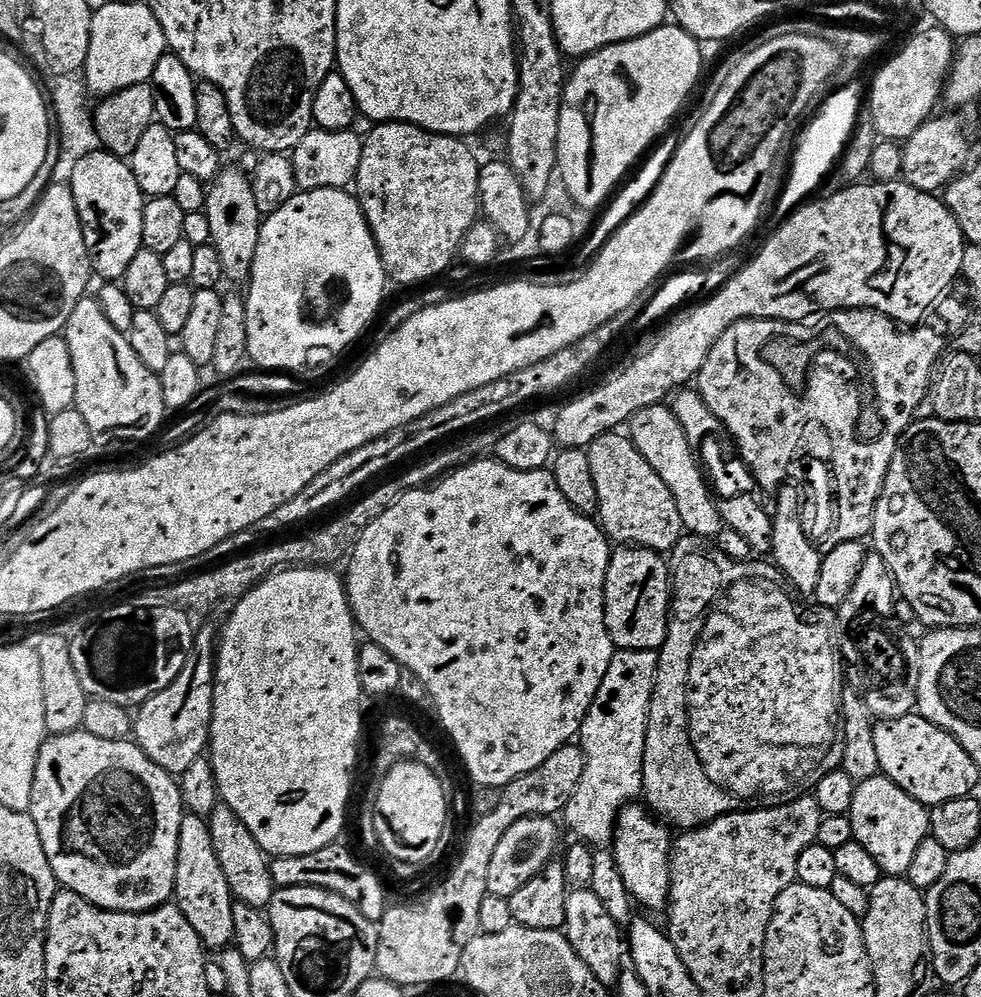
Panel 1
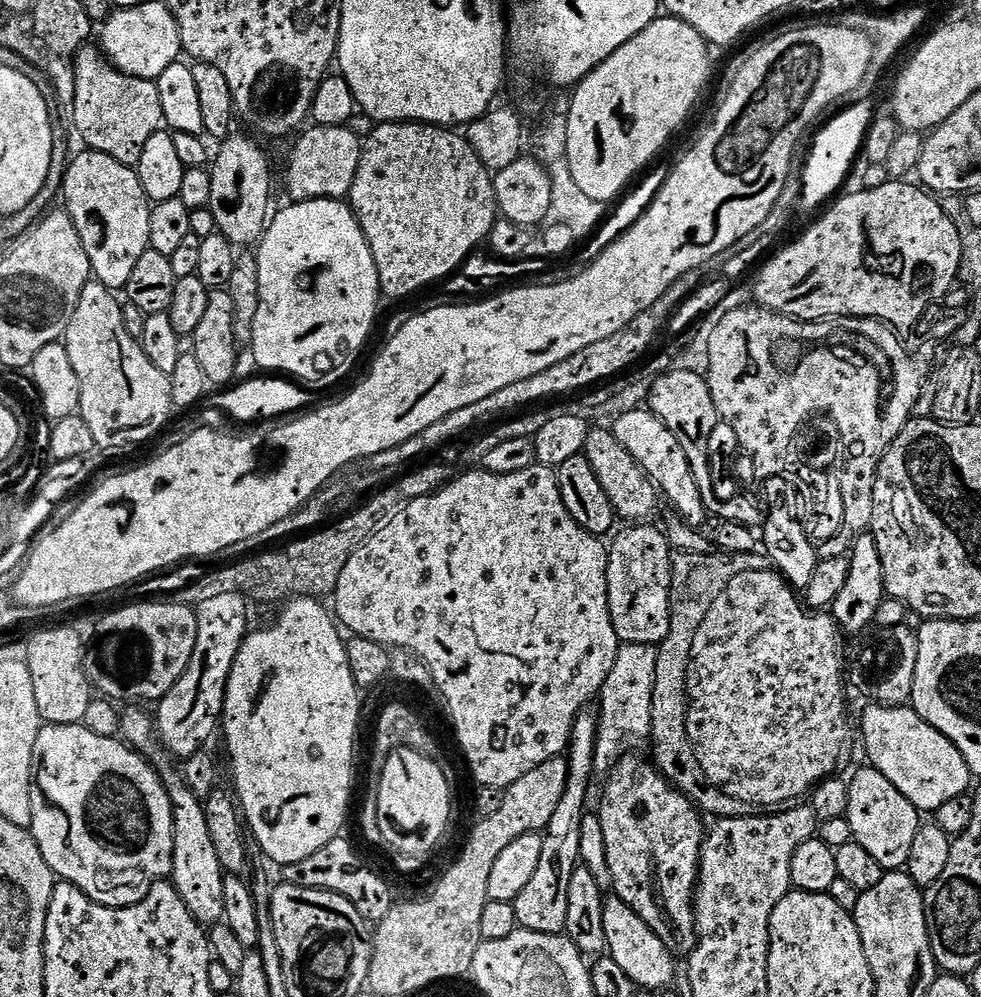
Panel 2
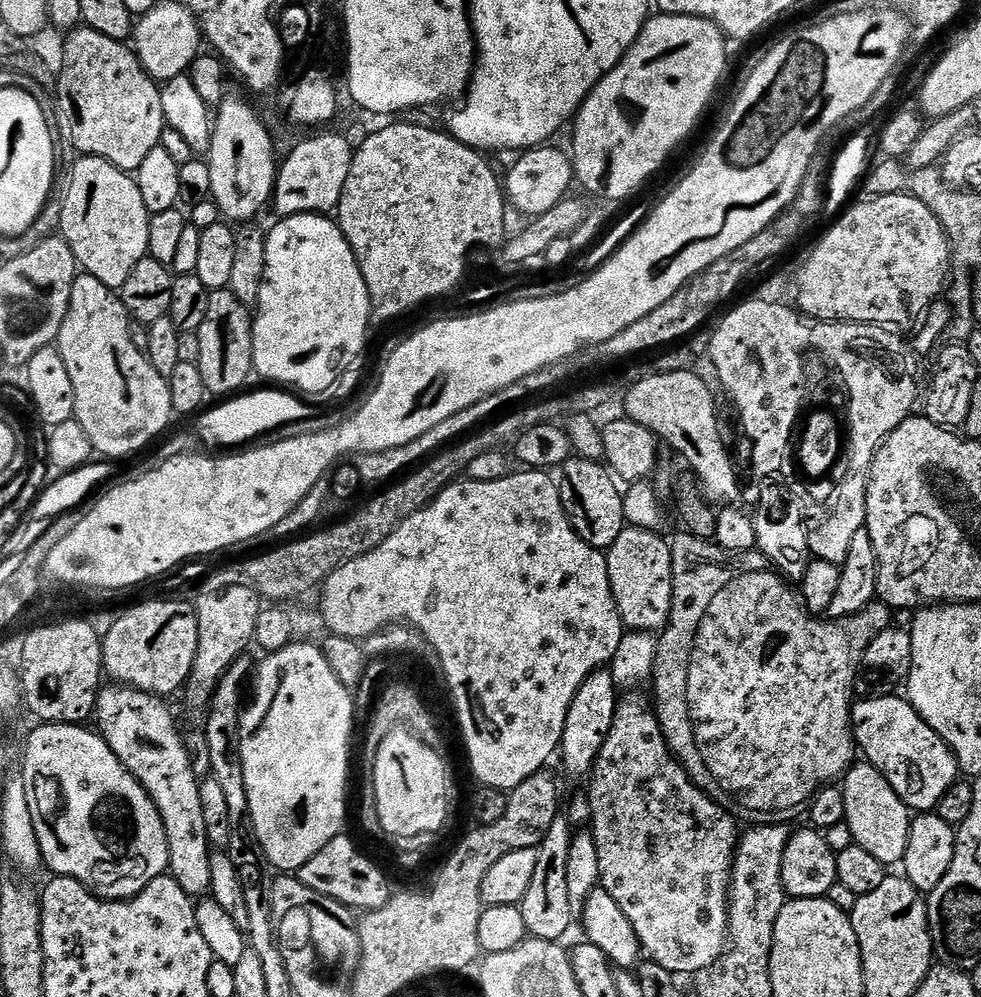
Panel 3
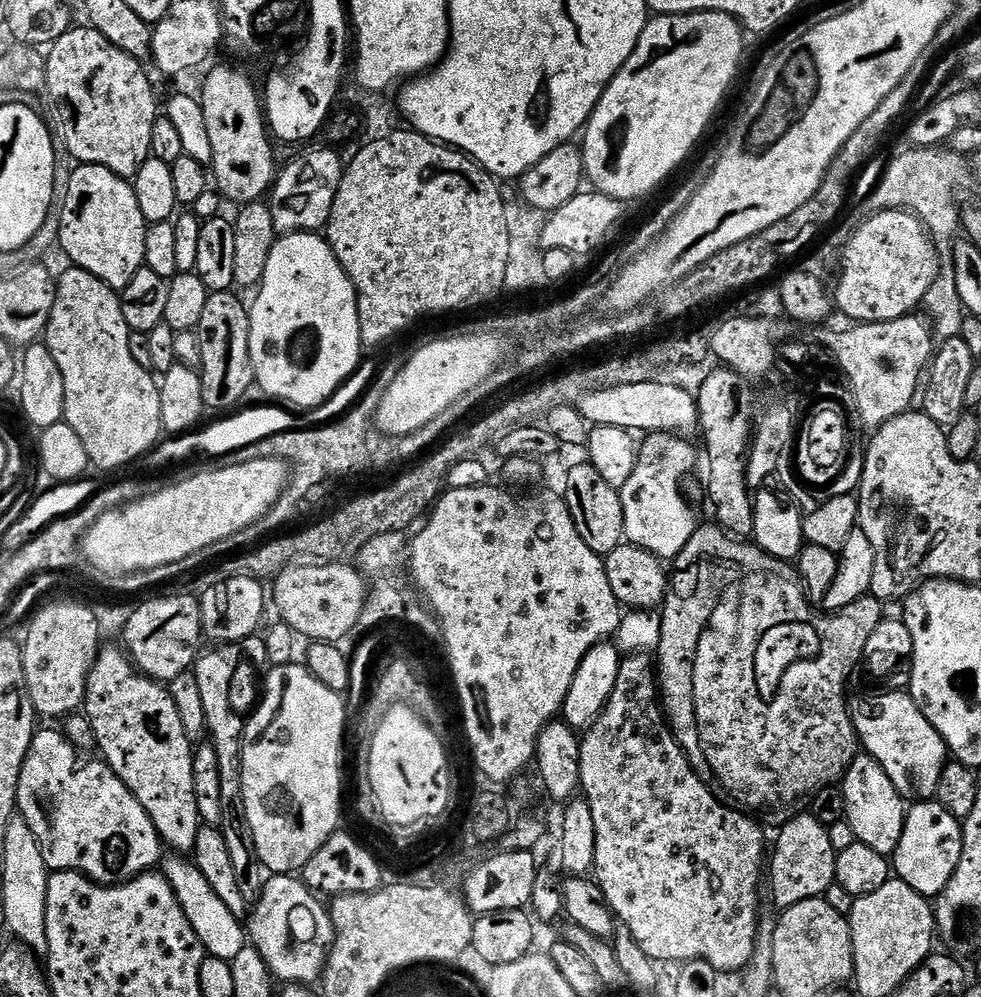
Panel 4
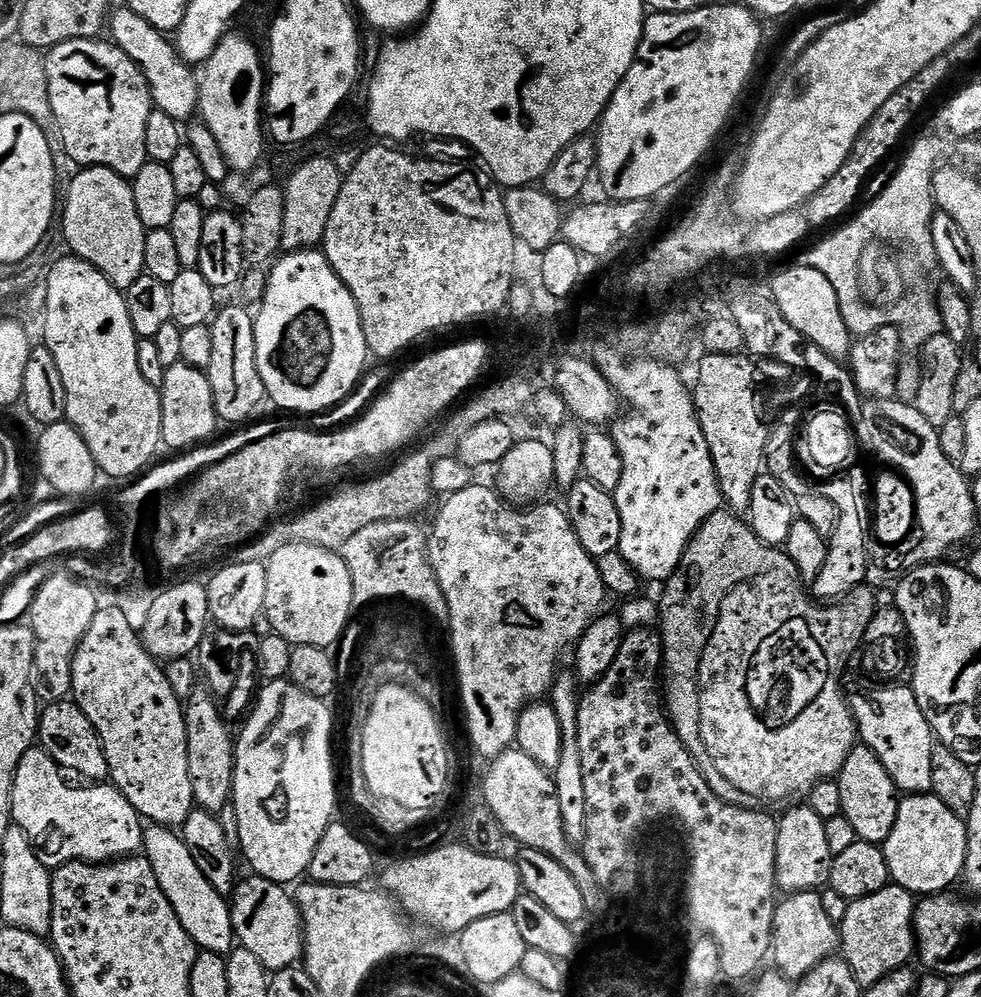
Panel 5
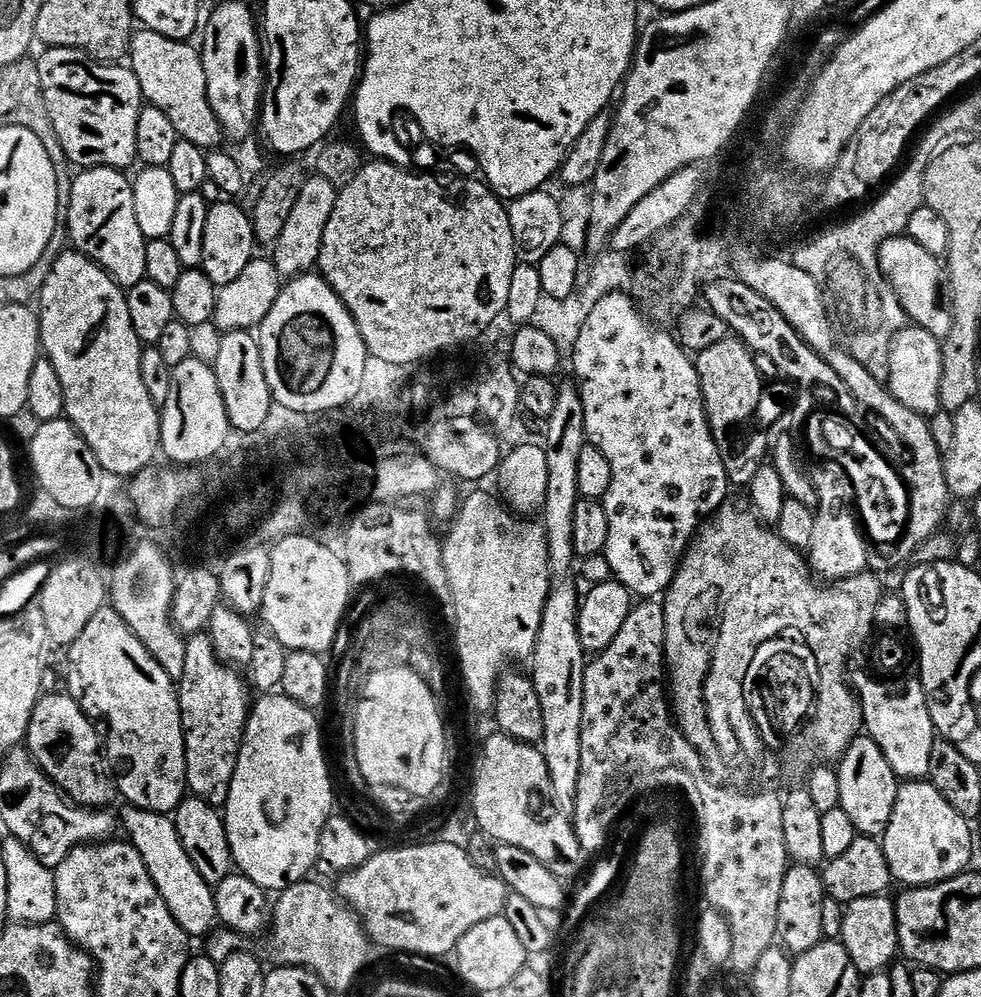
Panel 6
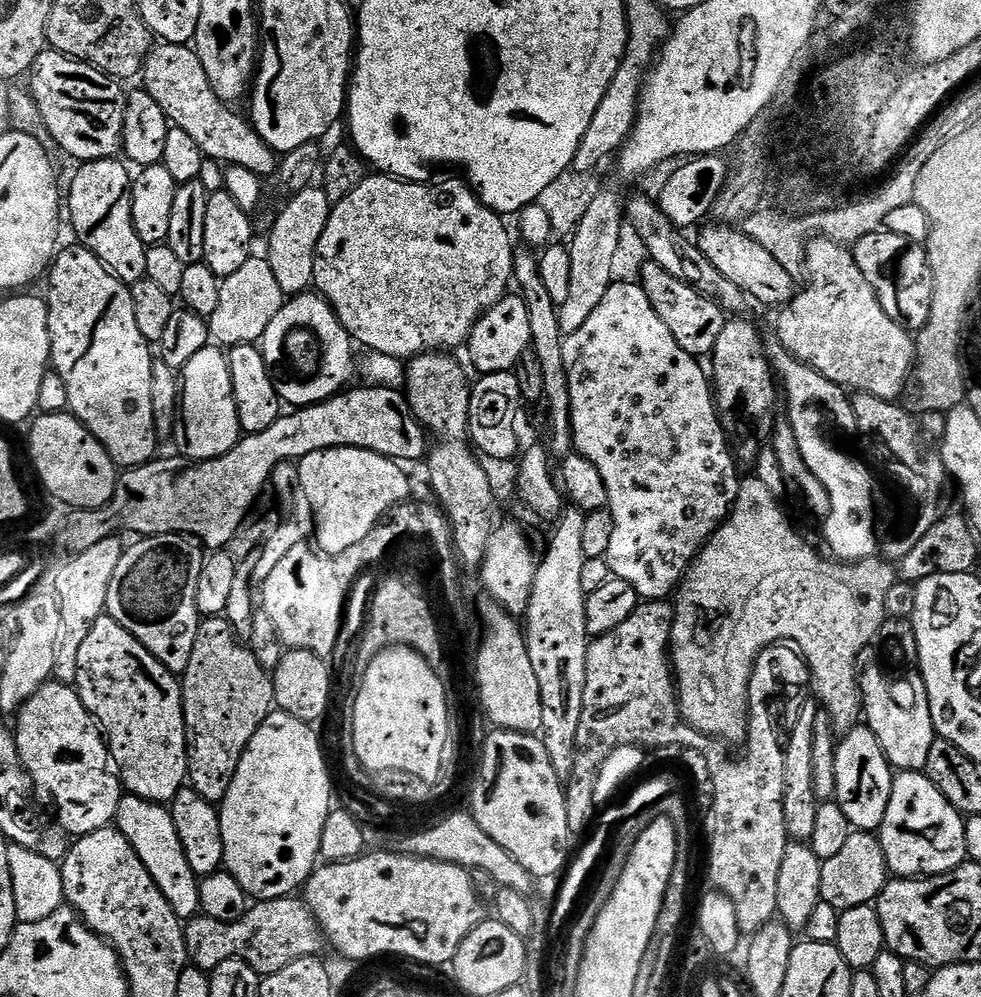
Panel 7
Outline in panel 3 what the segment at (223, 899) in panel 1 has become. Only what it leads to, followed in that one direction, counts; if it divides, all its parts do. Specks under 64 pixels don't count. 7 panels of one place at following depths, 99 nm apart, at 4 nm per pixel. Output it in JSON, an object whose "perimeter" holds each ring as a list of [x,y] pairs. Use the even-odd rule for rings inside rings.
{"perimeter":[[[104,686],[96,700],[98,731],[130,772],[140,780],[158,806],[168,838],[168,867],[186,895],[200,898],[211,889],[213,845],[208,843],[206,818],[202,816],[200,780],[192,769],[192,753],[180,737],[176,720],[165,701],[131,686]]]}

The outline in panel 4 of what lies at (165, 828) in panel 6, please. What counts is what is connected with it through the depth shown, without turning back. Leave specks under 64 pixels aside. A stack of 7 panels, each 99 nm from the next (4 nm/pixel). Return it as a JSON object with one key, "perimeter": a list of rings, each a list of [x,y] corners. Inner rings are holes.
{"perimeter":[[[172,854],[169,857],[169,860],[167,857],[163,861],[162,874],[170,882],[186,918],[190,918],[190,926],[194,926],[194,934],[198,934],[205,953],[209,957],[229,962],[238,958],[238,954],[246,946],[246,928],[241,917],[235,916],[226,907],[226,902],[222,902],[222,898],[218,898],[218,894],[214,894],[210,882],[206,882],[206,878],[202,878],[202,870],[198,870],[191,859],[180,854]]]}

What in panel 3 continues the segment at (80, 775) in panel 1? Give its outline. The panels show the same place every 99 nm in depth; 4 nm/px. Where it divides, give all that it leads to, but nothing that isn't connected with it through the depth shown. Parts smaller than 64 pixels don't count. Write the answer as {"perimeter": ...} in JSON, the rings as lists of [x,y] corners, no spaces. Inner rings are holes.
{"perimeter":[[[45,724],[35,725],[37,728],[28,736],[28,745],[24,748],[24,773],[22,779],[28,788],[28,801],[34,818],[34,830],[38,834],[38,846],[44,855],[44,864],[49,868],[49,873],[57,876],[74,878],[85,888],[96,893],[102,900],[130,900],[138,895],[154,878],[165,875],[168,867],[168,838],[166,826],[158,806],[150,798],[150,794],[140,785],[140,780],[128,767],[114,754],[114,750],[105,742],[99,731],[88,729],[88,726],[78,724]]]}

